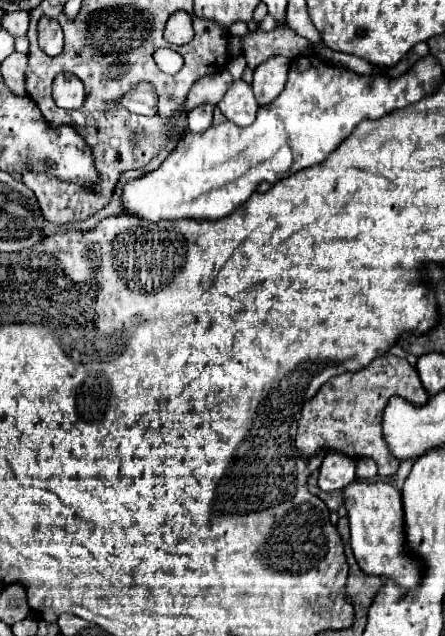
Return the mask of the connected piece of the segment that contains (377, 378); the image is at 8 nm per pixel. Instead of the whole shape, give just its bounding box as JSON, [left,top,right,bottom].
[296,352,428,476]

